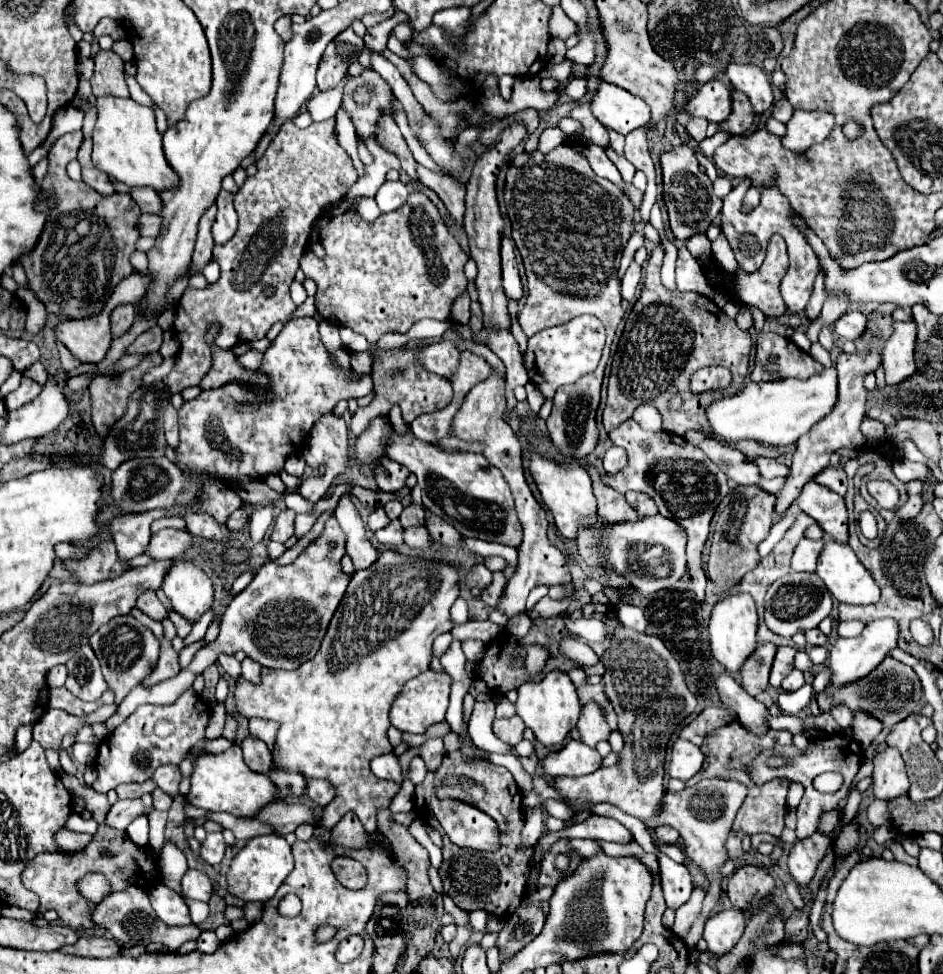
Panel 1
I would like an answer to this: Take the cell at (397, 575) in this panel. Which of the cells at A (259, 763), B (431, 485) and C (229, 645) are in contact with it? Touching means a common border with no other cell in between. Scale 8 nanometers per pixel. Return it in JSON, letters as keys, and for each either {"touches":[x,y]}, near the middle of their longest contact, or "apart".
{"A":{"touches":[272,759]},"B":"apart","C":{"touches":[322,637]}}

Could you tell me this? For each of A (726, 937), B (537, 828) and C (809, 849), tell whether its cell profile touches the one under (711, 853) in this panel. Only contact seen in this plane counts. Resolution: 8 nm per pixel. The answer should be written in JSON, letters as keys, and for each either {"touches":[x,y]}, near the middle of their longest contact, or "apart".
{"A":{"touches":[704,925]},"B":"apart","C":"apart"}

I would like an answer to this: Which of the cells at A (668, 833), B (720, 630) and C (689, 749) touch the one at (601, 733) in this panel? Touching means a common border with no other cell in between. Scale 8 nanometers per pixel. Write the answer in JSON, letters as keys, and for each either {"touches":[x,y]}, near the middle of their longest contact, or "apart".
{"A":"apart","B":"apart","C":"apart"}

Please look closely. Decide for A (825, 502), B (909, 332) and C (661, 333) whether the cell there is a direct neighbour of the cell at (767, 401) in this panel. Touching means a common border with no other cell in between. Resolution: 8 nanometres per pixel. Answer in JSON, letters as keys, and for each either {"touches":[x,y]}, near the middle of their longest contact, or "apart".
{"A":"apart","B":"apart","C":{"touches":[705,414]}}

